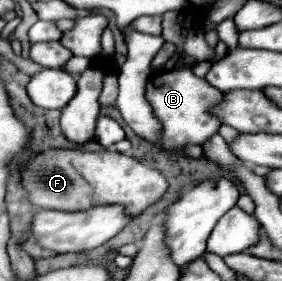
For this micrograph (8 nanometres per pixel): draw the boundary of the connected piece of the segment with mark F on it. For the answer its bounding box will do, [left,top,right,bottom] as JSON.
[23,150,167,216]

